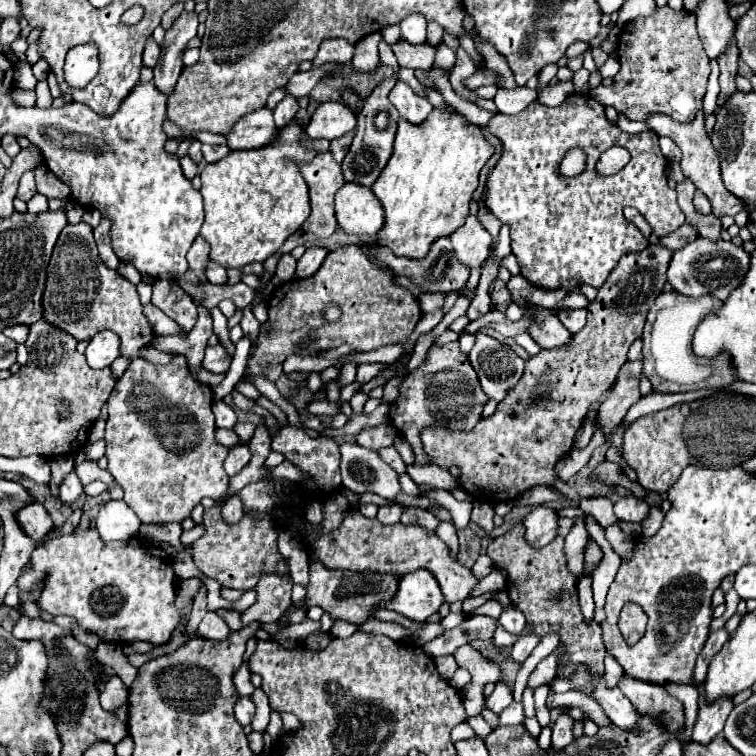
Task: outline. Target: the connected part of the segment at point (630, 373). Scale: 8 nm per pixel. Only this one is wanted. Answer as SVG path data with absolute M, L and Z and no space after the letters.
M625 362L619 370L617 382L611 388L611 396L599 408L599 424L601 432L609 436L625 418L627 410L641 398L639 394L639 376L641 376L641 362Z

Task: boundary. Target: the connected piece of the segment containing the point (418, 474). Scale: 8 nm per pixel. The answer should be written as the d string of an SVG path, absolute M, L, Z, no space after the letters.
M409 464L407 466L407 474L417 482L417 484L431 484L437 488L455 488L457 480L443 468L439 466L417 466L417 464Z

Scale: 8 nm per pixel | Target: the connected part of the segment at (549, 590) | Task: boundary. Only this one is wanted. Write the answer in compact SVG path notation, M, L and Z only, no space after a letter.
M517 524L511 532L497 536L487 546L487 556L493 560L495 568L507 570L507 592L513 606L517 606L531 628L533 634L545 636L545 634L557 634L559 642L563 644L565 652L557 660L557 676L569 678L579 666L587 666L593 672L593 678L601 678L603 674L603 658L605 648L601 644L599 624L597 622L585 622L581 610L579 610L579 592L577 582L583 576L591 576L594 570L587 572L585 568L580 576L575 576L567 568L567 558L563 552L563 538L557 536L551 544L545 548L529 548L525 544L525 526Z

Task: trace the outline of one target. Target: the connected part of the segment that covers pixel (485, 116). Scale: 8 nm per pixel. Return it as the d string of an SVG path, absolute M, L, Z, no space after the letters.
M431 68L429 72L431 72L431 78L435 80L435 84L439 86L443 98L445 98L457 112L461 112L461 114L463 114L471 124L475 124L475 126L481 126L481 128L487 126L487 122L489 122L491 116L493 116L491 112L487 112L487 110L483 110L483 108L479 108L479 106L463 100L461 96L457 96L455 90L451 88L451 84L449 84L449 78L443 74L443 70Z

